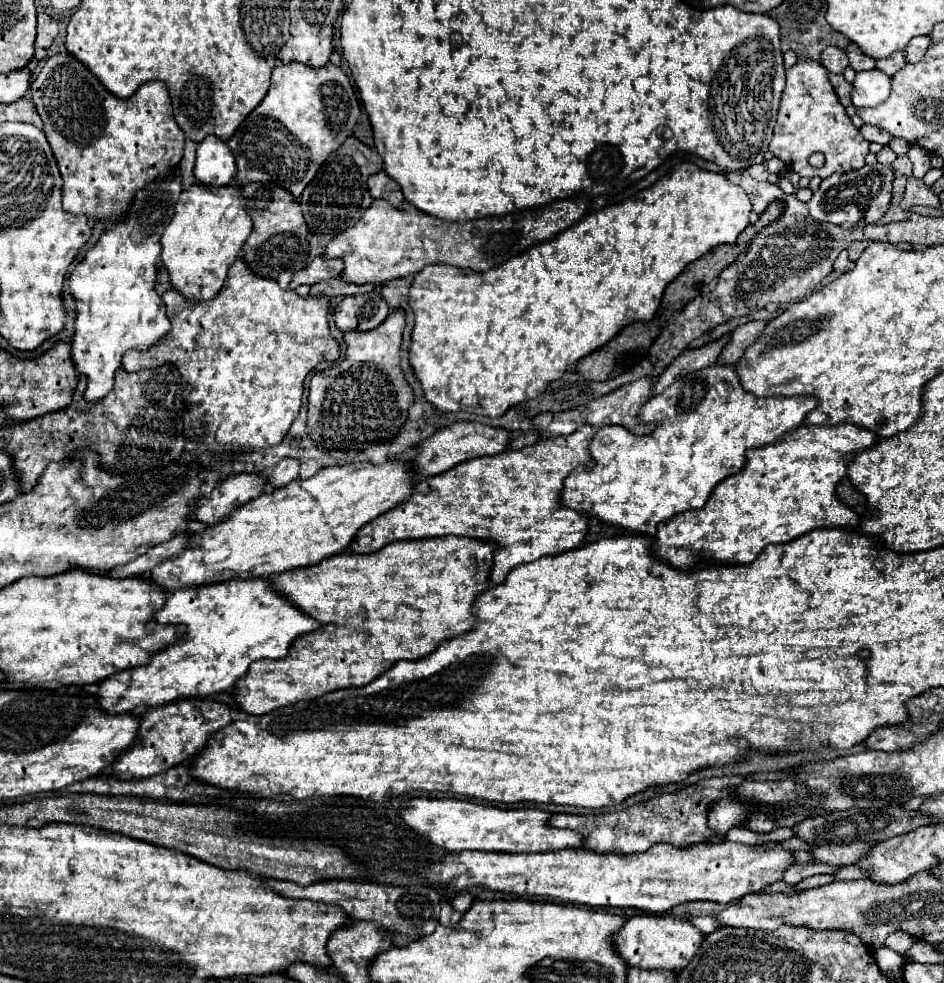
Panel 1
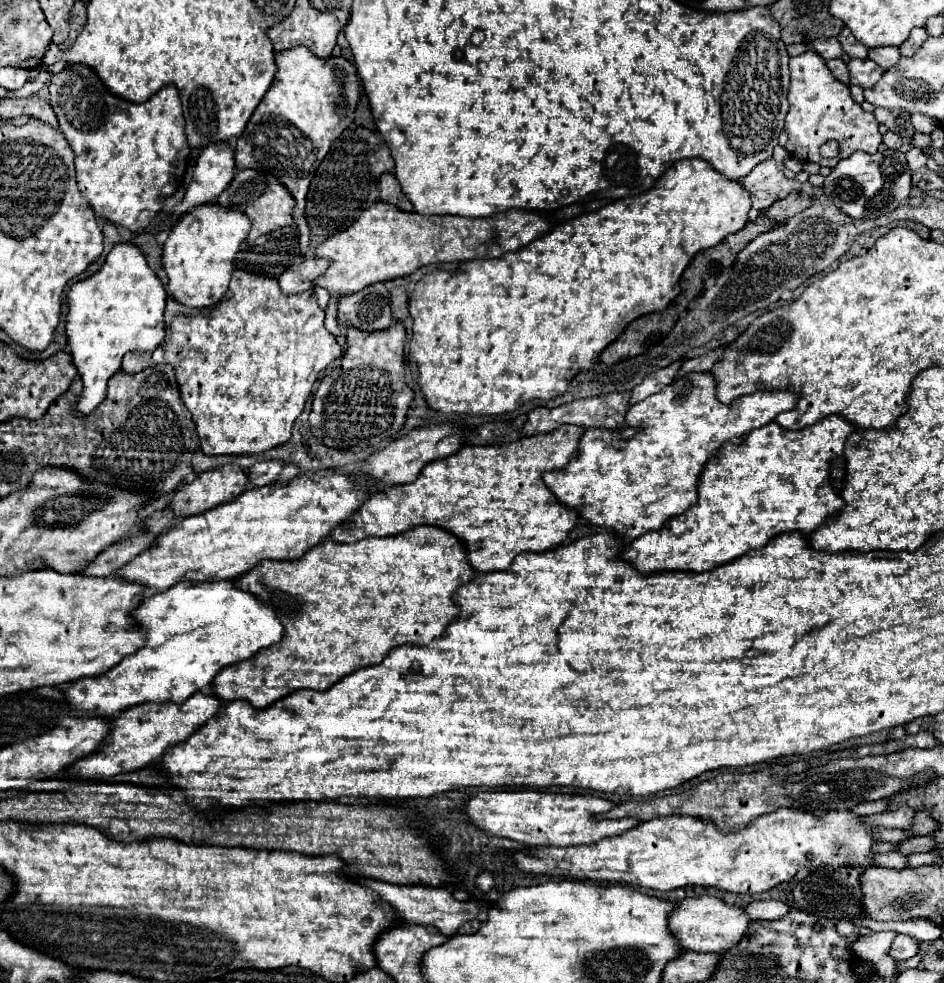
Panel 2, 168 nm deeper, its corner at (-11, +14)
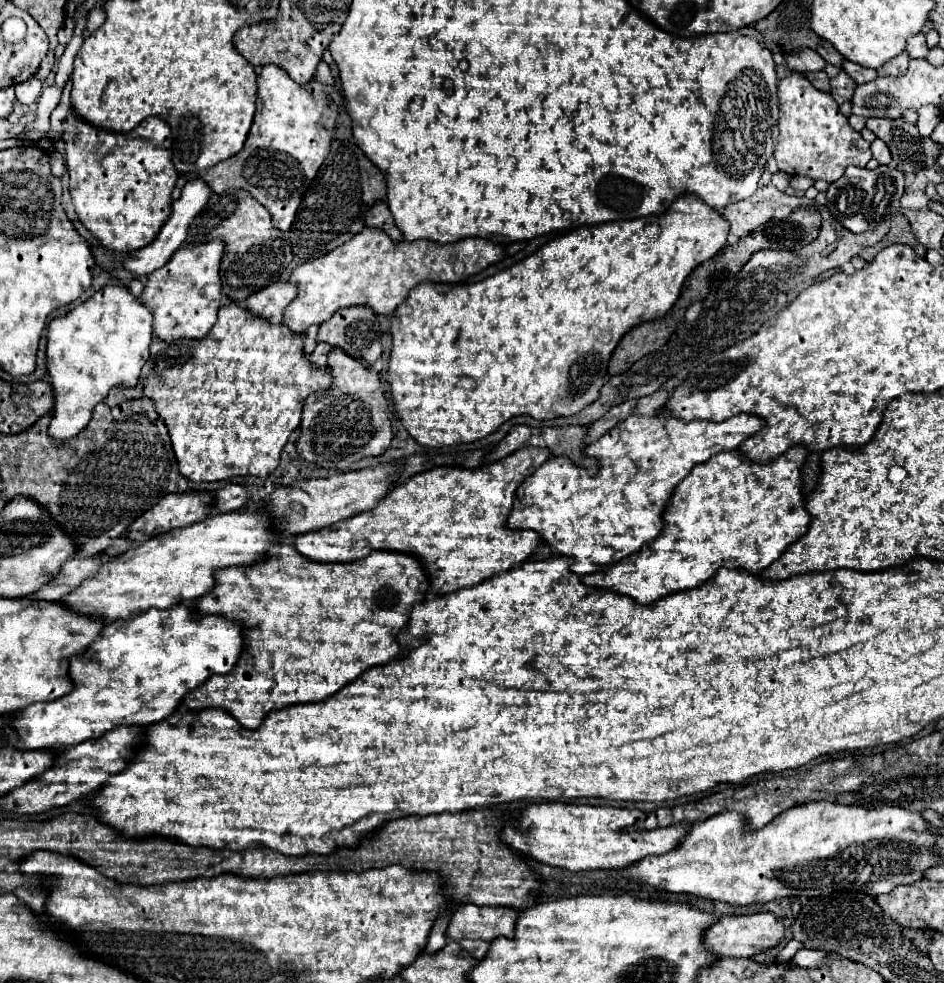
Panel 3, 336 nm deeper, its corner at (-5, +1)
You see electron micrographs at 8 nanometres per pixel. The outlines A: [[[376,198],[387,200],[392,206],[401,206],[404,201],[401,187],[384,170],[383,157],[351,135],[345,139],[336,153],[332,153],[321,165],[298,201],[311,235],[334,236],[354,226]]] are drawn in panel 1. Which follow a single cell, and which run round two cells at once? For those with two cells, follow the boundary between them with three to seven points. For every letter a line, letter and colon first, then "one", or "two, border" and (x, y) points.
A: two, border (383, 169), (376, 171), (366, 182), (369, 193), (373, 198)

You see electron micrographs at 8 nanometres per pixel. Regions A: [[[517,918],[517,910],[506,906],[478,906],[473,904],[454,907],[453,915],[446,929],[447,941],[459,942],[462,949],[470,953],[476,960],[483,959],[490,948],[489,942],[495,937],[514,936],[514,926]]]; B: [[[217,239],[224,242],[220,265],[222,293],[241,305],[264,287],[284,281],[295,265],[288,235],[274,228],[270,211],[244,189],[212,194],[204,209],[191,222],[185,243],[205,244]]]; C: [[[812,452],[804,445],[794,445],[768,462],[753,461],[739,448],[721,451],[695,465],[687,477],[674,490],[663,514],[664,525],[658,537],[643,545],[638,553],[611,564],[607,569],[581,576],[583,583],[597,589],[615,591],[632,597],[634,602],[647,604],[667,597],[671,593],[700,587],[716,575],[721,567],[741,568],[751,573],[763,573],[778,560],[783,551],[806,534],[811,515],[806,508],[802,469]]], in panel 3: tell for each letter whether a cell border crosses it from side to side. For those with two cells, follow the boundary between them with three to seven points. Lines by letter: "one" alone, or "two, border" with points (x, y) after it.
A: two, border (459, 942), (464, 938), (480, 939), (488, 942)
B: one
C: one

